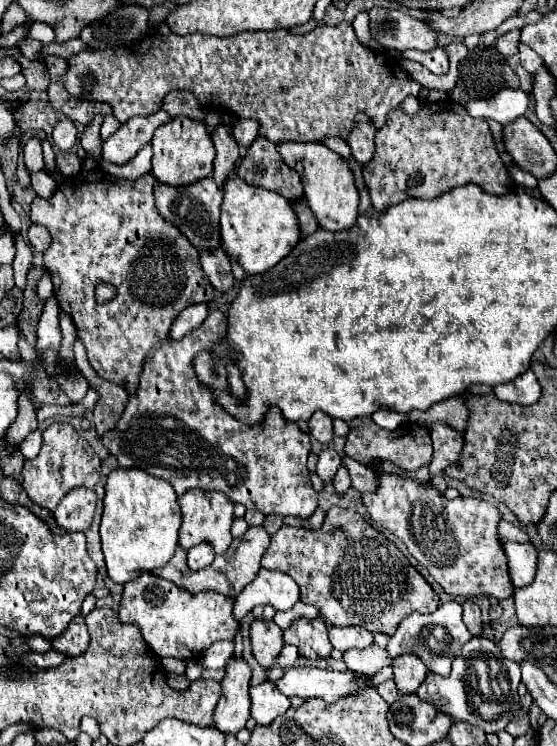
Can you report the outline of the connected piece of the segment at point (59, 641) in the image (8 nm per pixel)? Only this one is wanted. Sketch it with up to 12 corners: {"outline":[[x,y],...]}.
{"outline":[[84,615],[52,641],[60,653],[82,655],[90,645]]}

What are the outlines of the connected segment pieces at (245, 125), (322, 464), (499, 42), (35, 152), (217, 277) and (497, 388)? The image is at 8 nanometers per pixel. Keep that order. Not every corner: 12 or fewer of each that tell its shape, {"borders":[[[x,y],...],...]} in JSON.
{"borders":[[[240,119],[234,125],[234,137],[248,147],[260,137],[256,119]],[[334,449],[318,455],[316,473],[330,481],[340,467],[340,455]],[[520,29],[500,35],[492,49],[504,57],[518,53]],[[30,137],[24,145],[26,169],[44,169],[42,139]],[[200,249],[206,277],[220,293],[234,287],[222,249]],[[514,381],[494,385],[500,401],[514,403]]]}

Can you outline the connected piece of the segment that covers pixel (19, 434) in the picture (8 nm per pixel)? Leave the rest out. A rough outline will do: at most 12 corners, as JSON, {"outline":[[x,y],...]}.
{"outline":[[20,397],[16,421],[6,431],[10,449],[38,427],[28,397]]}

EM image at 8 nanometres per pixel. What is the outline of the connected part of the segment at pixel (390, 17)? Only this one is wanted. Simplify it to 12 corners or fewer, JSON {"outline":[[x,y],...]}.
{"outline":[[368,11],[384,49],[430,51],[436,33],[402,11]]}

